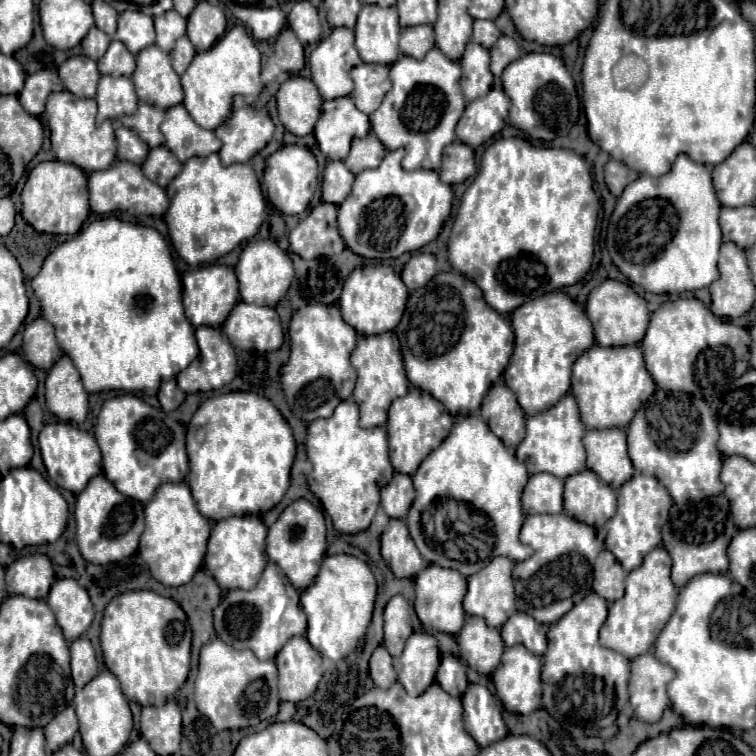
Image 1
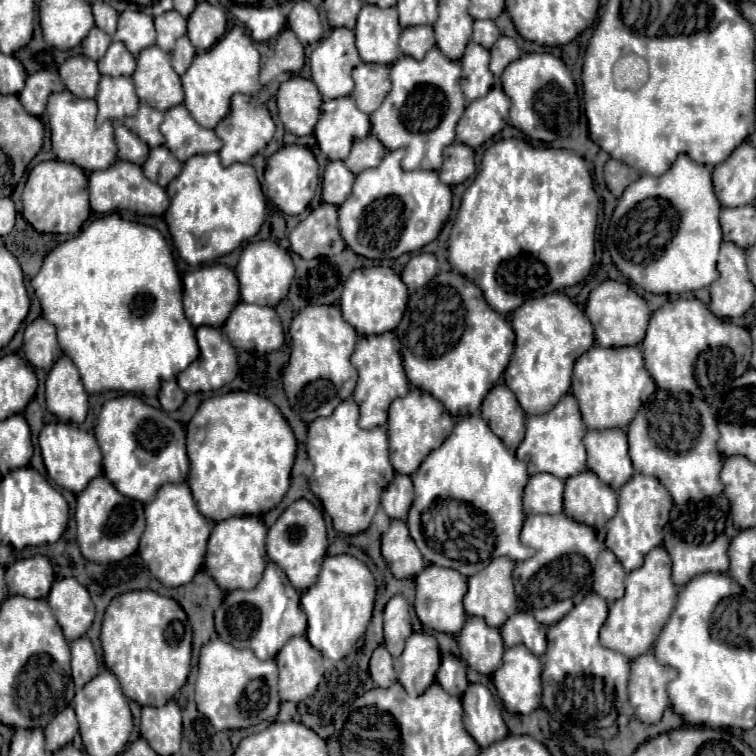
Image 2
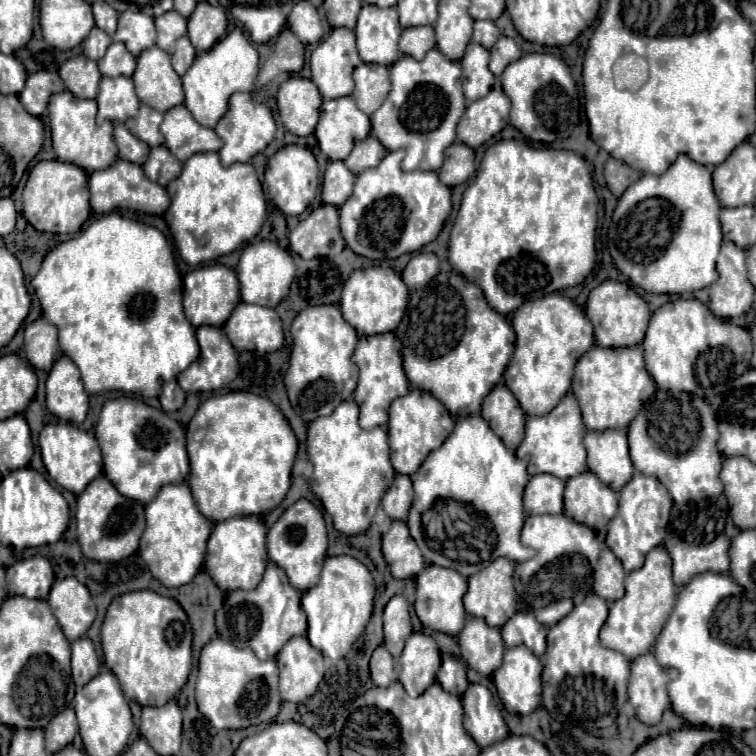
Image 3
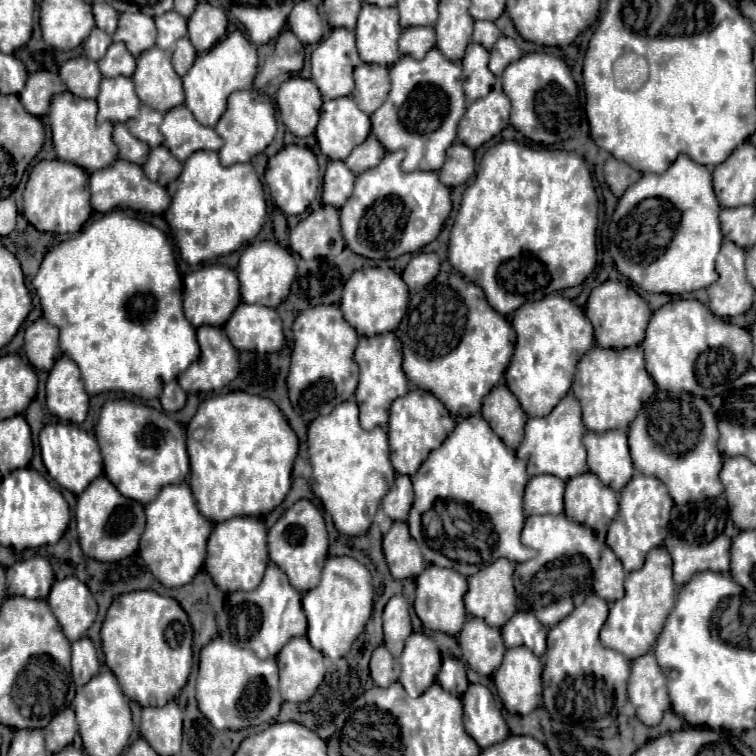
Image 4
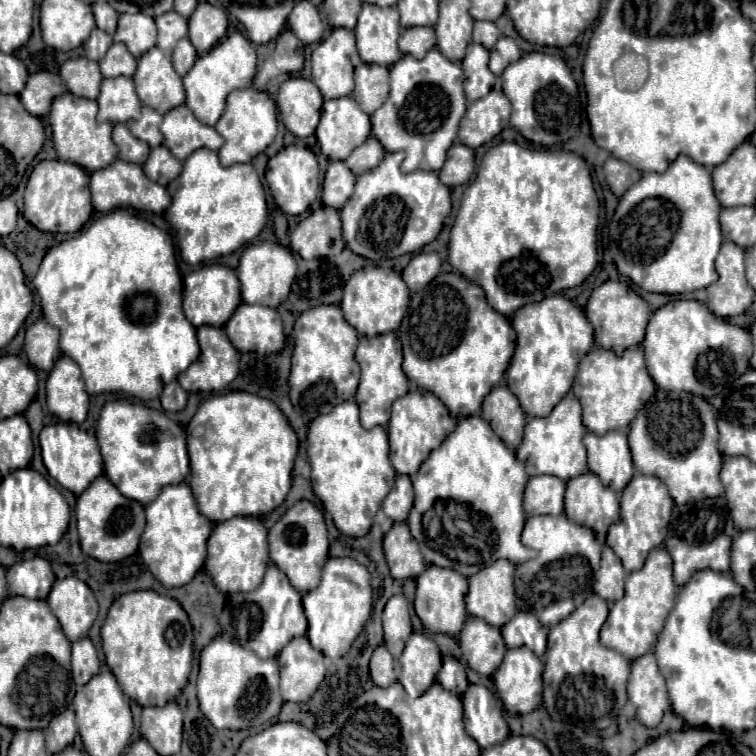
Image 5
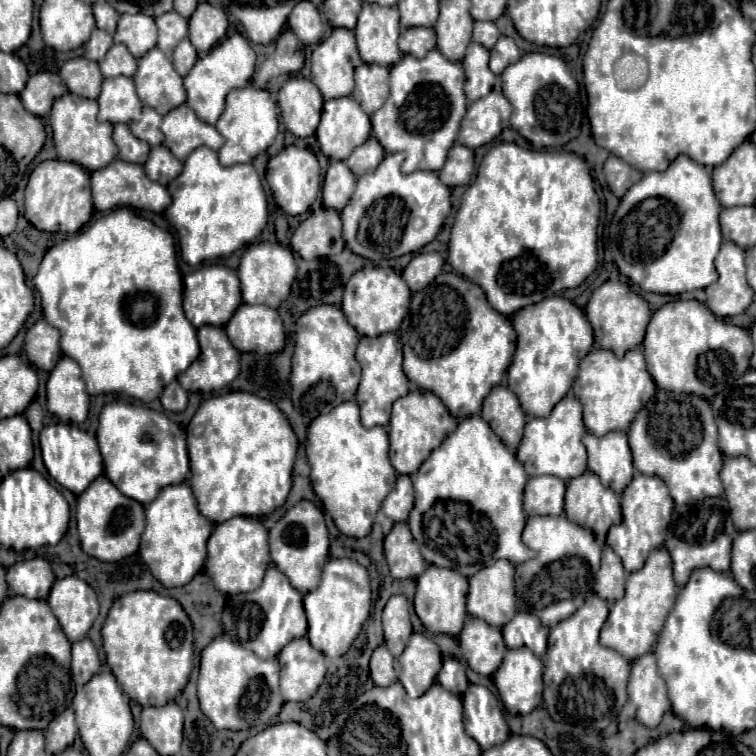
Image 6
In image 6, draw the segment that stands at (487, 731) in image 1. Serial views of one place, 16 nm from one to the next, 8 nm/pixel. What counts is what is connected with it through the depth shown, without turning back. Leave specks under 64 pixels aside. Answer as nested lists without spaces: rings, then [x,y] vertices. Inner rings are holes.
[[[470,684],[462,702],[466,732],[480,744],[482,750],[502,744],[510,736],[508,724],[502,716],[502,704],[486,686]]]

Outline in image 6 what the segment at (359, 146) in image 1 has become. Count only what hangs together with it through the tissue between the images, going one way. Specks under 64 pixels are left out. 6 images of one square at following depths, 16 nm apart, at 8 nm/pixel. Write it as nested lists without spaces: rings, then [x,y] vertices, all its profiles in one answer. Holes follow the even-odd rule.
[[[370,136],[362,146],[358,146],[350,154],[350,158],[346,160],[346,164],[348,164],[348,168],[356,176],[362,176],[366,172],[372,172],[380,164],[380,160],[384,158],[384,154],[386,152],[384,152],[384,148],[380,148],[380,142],[374,136]]]

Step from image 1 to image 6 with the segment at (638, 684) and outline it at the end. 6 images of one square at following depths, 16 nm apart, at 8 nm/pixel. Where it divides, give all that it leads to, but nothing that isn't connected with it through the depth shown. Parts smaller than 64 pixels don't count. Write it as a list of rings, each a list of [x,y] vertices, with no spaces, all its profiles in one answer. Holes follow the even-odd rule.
[[[652,652],[632,662],[632,674],[628,680],[628,698],[636,706],[636,720],[648,728],[656,728],[670,710],[664,678],[658,672]]]

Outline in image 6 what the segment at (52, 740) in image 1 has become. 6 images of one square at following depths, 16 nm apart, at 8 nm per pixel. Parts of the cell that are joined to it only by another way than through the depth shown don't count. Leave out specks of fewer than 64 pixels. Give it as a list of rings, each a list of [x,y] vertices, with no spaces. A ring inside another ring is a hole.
[[[66,708],[52,724],[44,730],[46,736],[46,752],[48,754],[60,754],[64,748],[68,748],[74,738],[76,738],[76,720],[74,720],[74,710]]]

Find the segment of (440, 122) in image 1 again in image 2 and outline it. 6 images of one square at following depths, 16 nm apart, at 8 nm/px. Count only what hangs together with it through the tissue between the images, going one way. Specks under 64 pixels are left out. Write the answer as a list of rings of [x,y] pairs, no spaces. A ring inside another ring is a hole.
[[[432,48],[422,60],[400,56],[390,66],[390,82],[392,90],[384,98],[384,104],[370,114],[372,132],[388,150],[406,150],[402,160],[404,170],[438,170],[442,150],[454,142],[456,124],[466,108],[460,88],[460,64],[448,60],[438,48]]]

